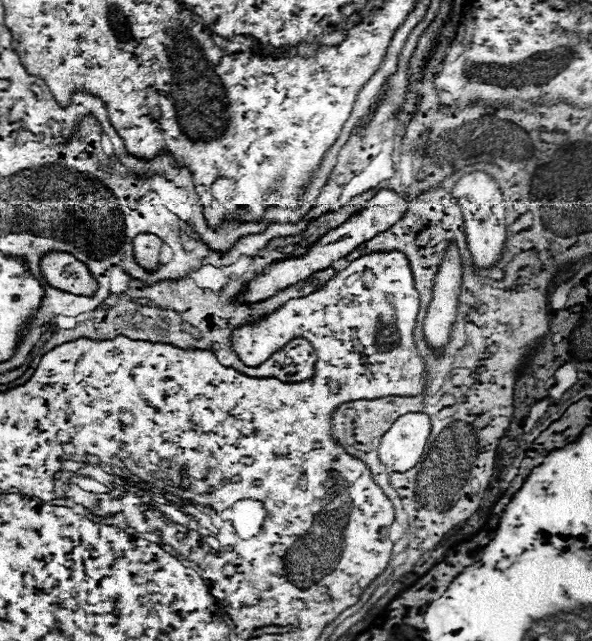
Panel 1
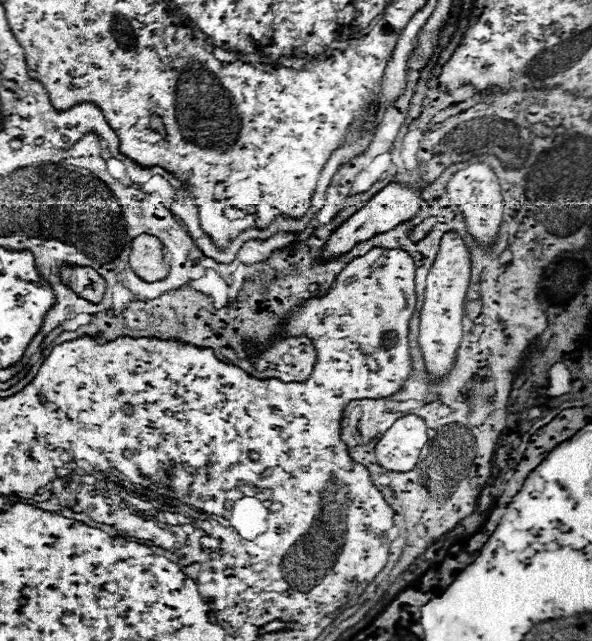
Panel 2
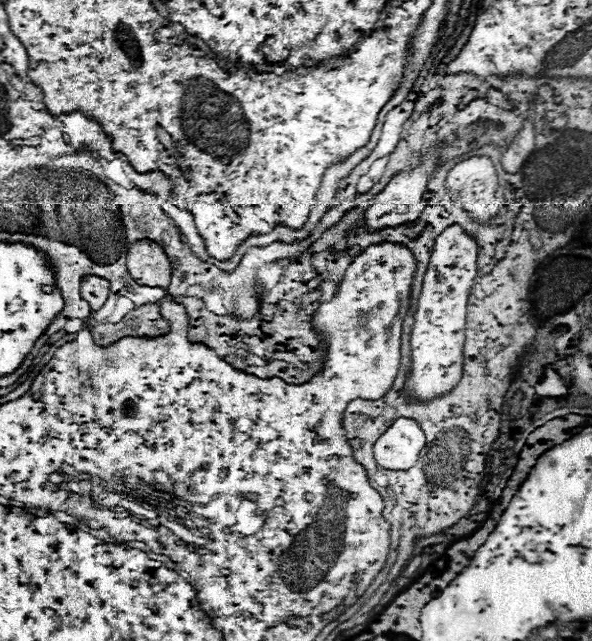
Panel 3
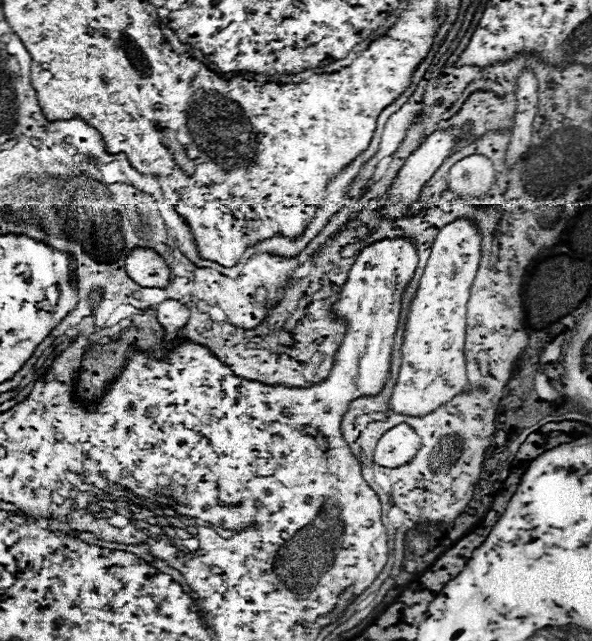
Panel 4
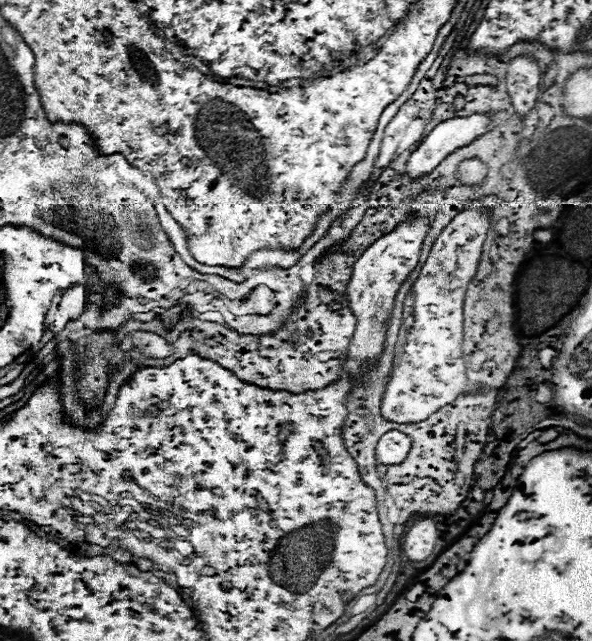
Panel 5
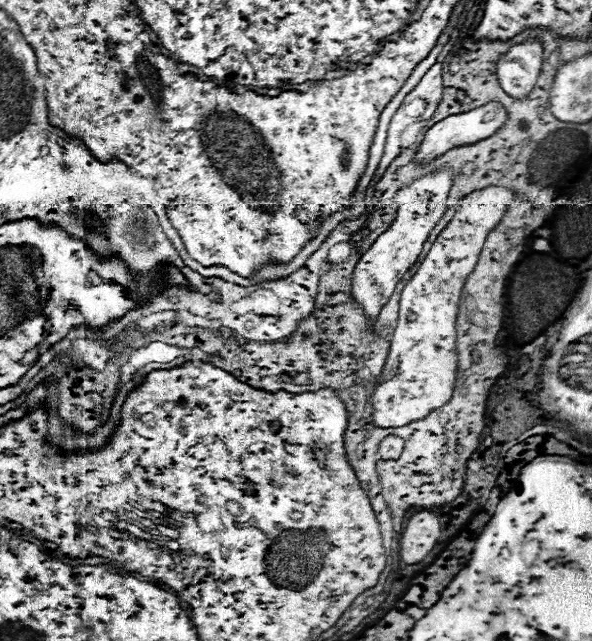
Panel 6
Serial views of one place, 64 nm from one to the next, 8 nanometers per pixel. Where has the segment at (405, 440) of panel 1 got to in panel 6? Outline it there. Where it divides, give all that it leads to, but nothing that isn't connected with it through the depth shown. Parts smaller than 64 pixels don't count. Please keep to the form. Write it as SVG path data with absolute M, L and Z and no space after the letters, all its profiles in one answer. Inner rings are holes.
M390 434L390 436L386 436L380 442L380 446L378 446L378 458L380 460L396 460L396 458L400 458L402 450L404 450L404 440Z

